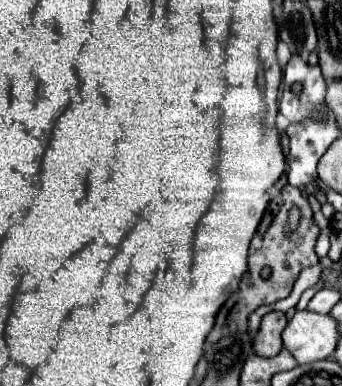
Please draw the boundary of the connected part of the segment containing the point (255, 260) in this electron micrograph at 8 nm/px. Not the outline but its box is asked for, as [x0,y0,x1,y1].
[208,184,318,342]

